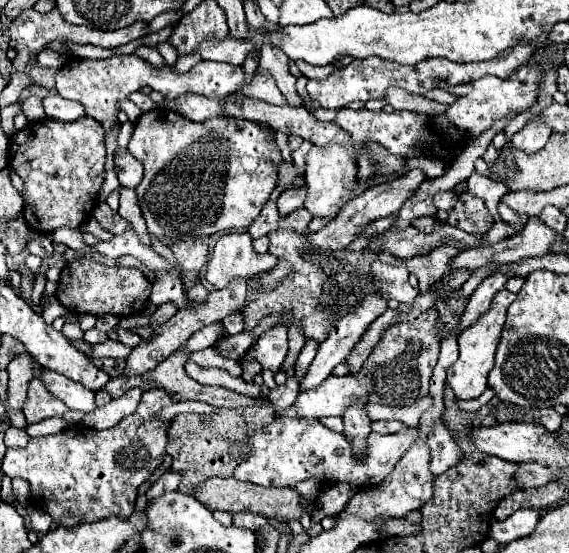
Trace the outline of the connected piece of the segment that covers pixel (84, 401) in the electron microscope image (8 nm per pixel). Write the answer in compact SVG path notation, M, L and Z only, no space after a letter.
M43 370L41 382L45 384L45 388L57 396L61 402L65 402L65 406L69 410L79 410L79 412L93 412L95 410L95 396L91 390L87 390L85 386L81 386L79 382L73 382L57 372L51 370Z

